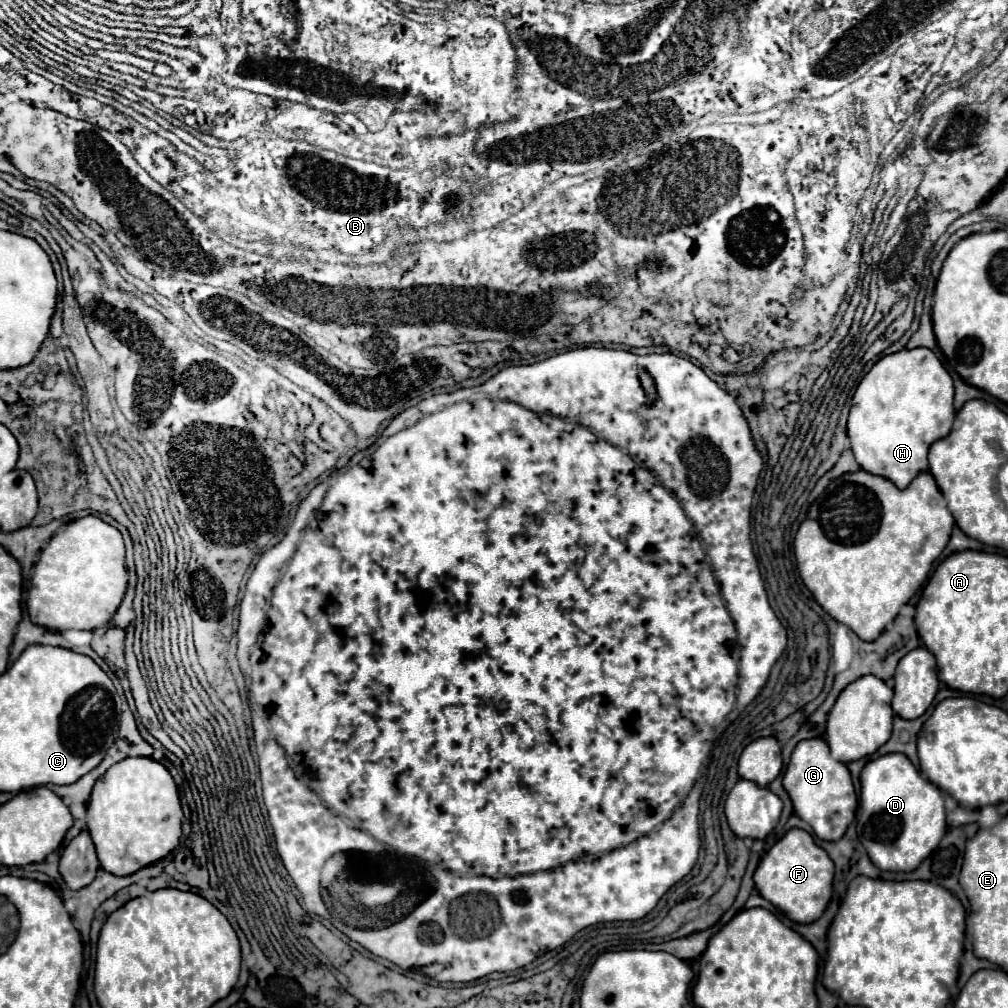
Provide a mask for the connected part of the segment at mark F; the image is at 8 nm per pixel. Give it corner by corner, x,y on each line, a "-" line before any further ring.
791,829
761,859
753,879
755,879
755,887
761,893
761,897
773,903
791,921
813,923
823,915
833,895
833,889
831,889
833,861
819,845
815,845
813,837
807,831

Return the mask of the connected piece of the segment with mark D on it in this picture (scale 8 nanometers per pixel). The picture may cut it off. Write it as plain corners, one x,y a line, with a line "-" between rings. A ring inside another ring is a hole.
901,753
871,759
861,771
857,835
881,871
909,873
939,845
947,831
943,793

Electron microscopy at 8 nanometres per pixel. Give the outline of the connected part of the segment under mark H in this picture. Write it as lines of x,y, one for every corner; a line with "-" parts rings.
901,349
899,353
881,357
871,371
861,379
847,421
847,437
855,461
859,467
871,475
885,477
893,481
899,489
905,489
919,473
927,471
927,451
929,447
947,437
956,415
953,407
953,381
933,351
927,349

